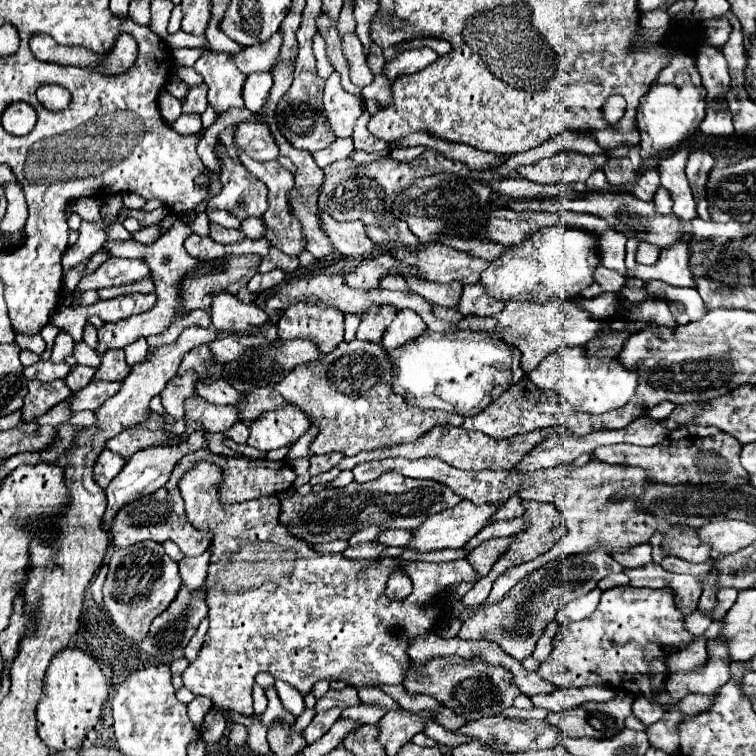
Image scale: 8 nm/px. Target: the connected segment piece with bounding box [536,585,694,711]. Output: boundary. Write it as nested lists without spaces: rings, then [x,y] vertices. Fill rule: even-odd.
[[[622,585],[622,587],[612,587],[602,593],[602,599],[596,607],[596,611],[578,623],[570,625],[560,625],[558,635],[554,637],[552,643],[552,653],[548,655],[546,661],[540,663],[538,675],[552,683],[554,687],[562,689],[578,689],[578,687],[588,687],[588,685],[608,685],[618,691],[632,693],[636,697],[652,697],[656,703],[662,705],[664,711],[672,711],[678,701],[672,699],[672,695],[664,689],[666,685],[666,659],[670,657],[670,651],[666,647],[678,647],[684,649],[688,643],[694,641],[694,635],[684,627],[684,613],[676,607],[674,593],[672,589],[638,589],[632,585]]]

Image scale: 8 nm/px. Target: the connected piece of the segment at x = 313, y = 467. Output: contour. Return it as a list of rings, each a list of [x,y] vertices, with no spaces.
[[[328,453],[328,455],[316,455],[310,459],[310,475],[318,475],[324,471],[334,469],[344,459],[342,453]]]

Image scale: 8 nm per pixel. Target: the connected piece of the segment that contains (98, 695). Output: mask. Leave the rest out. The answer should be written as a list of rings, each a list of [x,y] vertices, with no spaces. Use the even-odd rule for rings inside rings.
[[[64,649],[46,671],[44,695],[38,703],[38,735],[52,751],[80,749],[88,731],[100,721],[102,705],[108,701],[108,683],[98,663],[80,649]]]

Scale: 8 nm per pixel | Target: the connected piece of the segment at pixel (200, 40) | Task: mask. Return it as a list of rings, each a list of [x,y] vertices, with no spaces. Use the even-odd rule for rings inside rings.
[[[178,31],[174,35],[168,35],[166,37],[166,43],[176,49],[178,45],[184,45],[184,47],[206,47],[206,35],[194,35],[194,33],[186,33],[186,31]]]

